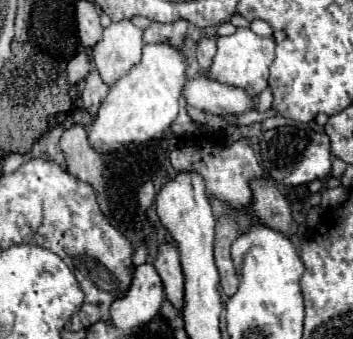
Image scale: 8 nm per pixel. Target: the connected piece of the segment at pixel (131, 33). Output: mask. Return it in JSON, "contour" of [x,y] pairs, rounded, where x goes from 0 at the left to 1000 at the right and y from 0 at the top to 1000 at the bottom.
{"contour":[[[371,62],[314,68],[292,115],[263,145],[263,180],[286,233],[314,257],[354,227],[394,180],[405,145],[405,91]]]}

